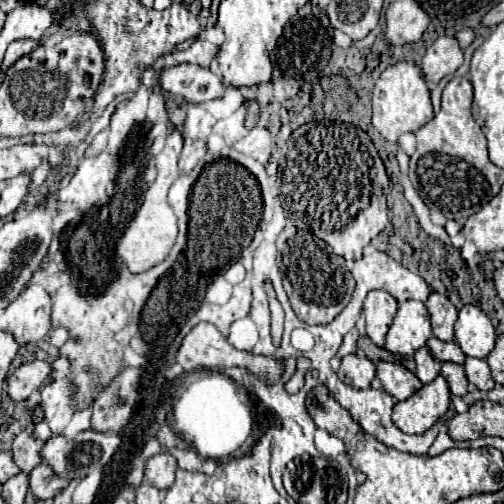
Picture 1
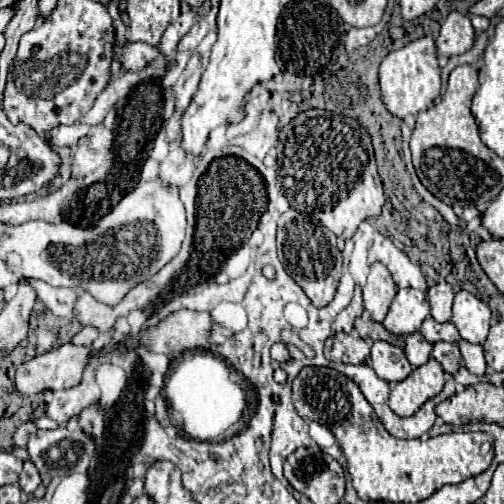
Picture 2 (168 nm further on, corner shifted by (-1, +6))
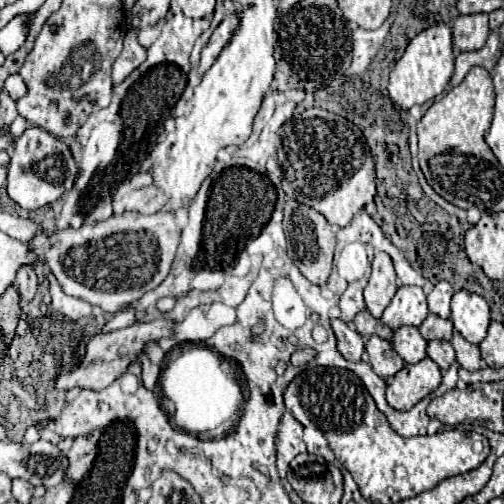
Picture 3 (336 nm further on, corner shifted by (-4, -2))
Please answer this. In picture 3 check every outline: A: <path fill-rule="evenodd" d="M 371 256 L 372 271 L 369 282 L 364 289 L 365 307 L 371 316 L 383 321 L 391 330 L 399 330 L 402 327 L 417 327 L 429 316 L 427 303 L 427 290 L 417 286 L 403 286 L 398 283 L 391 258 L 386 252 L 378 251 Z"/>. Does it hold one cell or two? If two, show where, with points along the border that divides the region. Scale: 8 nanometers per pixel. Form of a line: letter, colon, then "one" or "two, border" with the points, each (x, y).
A: two, border (399, 285), (390, 302), (382, 311), (380, 319)

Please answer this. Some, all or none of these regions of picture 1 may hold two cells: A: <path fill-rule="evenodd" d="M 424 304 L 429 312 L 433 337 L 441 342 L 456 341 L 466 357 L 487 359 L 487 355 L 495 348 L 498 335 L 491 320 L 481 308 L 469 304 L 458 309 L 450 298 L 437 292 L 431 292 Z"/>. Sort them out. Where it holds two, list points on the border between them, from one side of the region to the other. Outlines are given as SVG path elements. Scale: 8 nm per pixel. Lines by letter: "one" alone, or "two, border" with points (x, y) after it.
A: two, border (458, 309), (453, 326), (455, 340)

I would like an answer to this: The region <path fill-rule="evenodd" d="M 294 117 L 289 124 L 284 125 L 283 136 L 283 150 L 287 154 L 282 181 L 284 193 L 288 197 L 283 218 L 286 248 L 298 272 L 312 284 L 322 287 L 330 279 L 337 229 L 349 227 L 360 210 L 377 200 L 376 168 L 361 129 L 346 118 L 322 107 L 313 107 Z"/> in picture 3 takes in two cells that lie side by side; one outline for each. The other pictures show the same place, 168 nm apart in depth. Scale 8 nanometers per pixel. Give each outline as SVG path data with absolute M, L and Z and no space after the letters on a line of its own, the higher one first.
M322 107L311 108L294 116L284 125L283 150L287 154L284 163L283 190L288 199L313 208L337 229L349 227L354 216L377 200L376 168L367 141L355 124Z
M287 198L284 211L283 227L287 236L289 259L295 262L298 272L309 282L320 287L325 286L330 279L333 266L337 228L329 224L324 216L313 208L292 199Z

